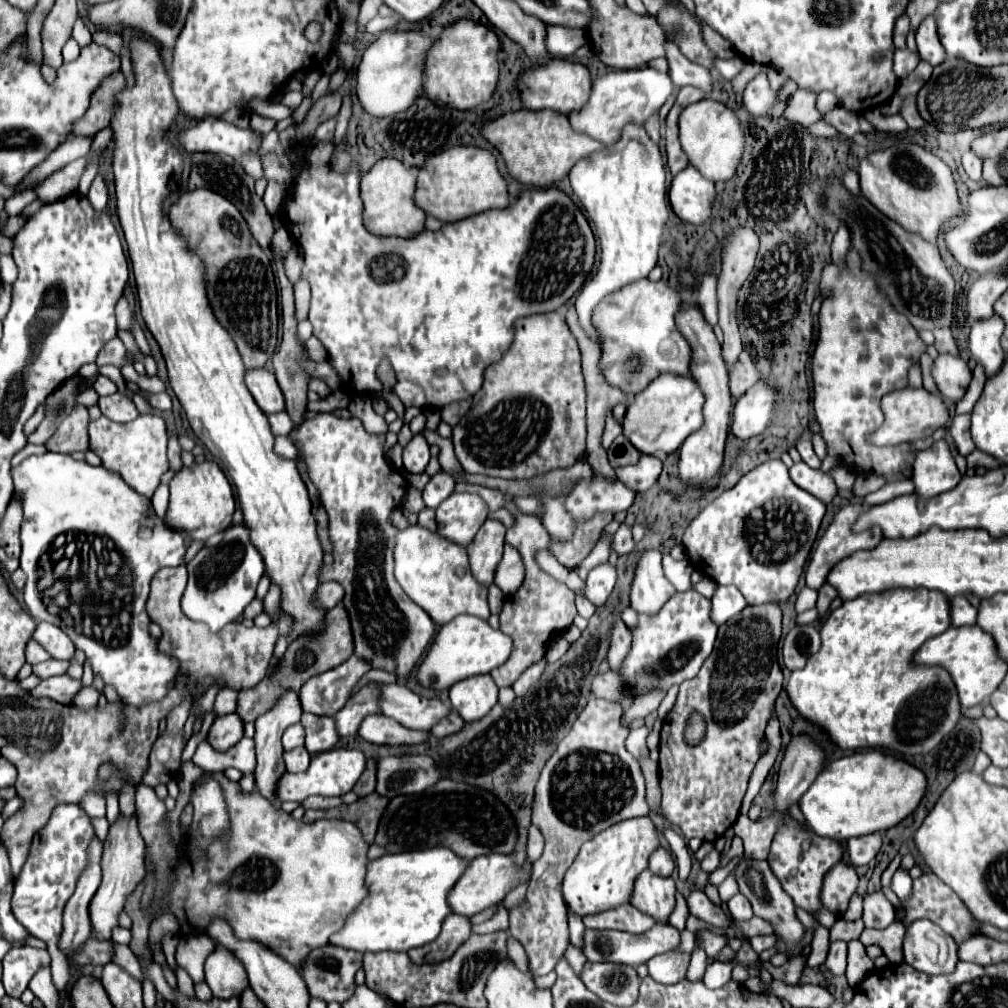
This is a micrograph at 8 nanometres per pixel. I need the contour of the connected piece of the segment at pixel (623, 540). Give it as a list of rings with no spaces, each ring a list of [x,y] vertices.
[[[623,522],[623,524],[619,526],[619,530],[617,530],[617,534],[613,536],[613,548],[615,548],[615,552],[621,556],[621,554],[631,552],[633,546],[635,546],[635,542],[633,542],[633,534],[631,534],[631,526],[627,526],[627,524]]]

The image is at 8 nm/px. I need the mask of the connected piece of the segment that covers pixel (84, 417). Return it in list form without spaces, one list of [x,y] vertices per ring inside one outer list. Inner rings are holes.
[[[75,406],[71,414],[61,422],[55,434],[45,442],[49,452],[71,454],[71,452],[87,452],[89,450],[89,434],[87,434],[89,414],[85,406]]]

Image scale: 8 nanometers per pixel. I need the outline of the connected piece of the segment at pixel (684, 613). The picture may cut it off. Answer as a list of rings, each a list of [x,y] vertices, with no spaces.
[[[689,590],[669,598],[655,616],[639,614],[639,622],[631,632],[633,644],[619,668],[619,676],[629,688],[629,700],[635,700],[651,690],[667,692],[673,684],[679,686],[695,678],[713,650],[717,624],[711,622],[711,600]]]

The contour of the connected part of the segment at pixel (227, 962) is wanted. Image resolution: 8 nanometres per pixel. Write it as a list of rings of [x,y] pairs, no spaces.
[[[217,946],[205,962],[205,982],[209,984],[213,996],[231,998],[239,996],[247,988],[247,974],[243,964],[239,964],[229,950]]]

